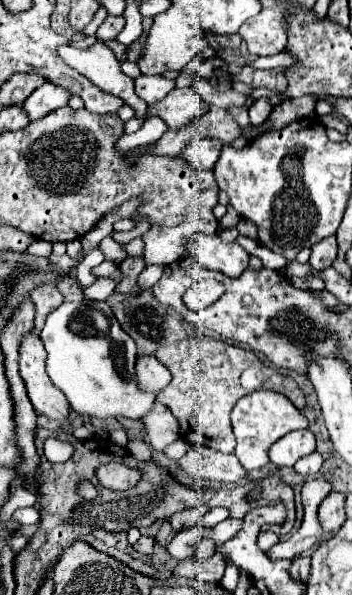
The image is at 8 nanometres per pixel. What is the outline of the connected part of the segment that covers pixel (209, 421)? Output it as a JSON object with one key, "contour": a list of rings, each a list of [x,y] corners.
{"contour":[[[189,338],[177,344],[161,346],[155,352],[155,358],[163,362],[169,372],[175,376],[171,384],[157,396],[179,422],[181,436],[189,444],[207,446],[219,452],[233,452],[235,436],[231,430],[229,414],[235,402],[255,390],[273,390],[287,396],[299,410],[305,408],[305,396],[289,376],[281,376],[277,370],[271,370],[249,350],[229,346],[213,338]]]}

